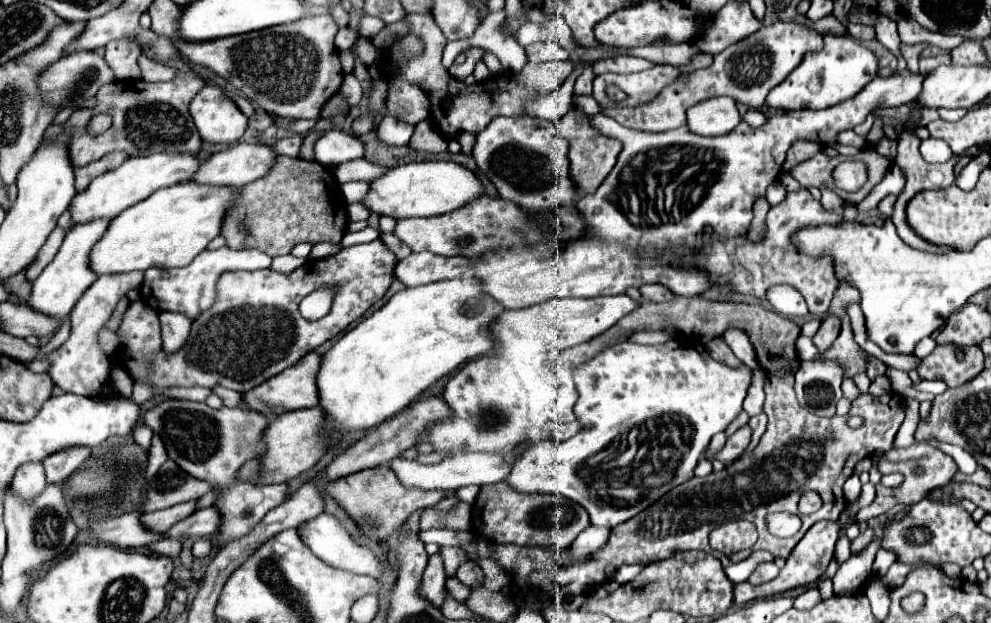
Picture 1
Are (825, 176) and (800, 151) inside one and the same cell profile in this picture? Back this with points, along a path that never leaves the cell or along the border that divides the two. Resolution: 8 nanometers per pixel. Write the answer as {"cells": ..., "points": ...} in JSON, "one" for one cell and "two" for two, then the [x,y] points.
{"cells":"two","points":[[790,172],[790,169],[793,166],[799,165],[801,162],[806,162],[809,158],[816,156],[819,152],[822,151]]}

